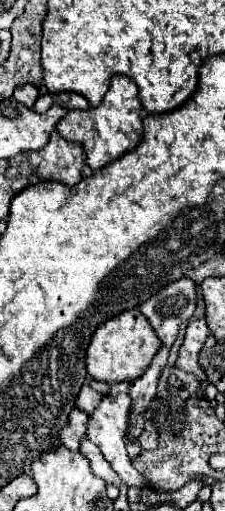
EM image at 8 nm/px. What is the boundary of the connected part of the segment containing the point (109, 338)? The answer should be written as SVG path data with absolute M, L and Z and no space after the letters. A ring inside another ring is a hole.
M138 309L124 311L116 315L114 319L108 319L94 333L90 347L86 351L86 369L96 381L104 381L104 383L128 381L130 383L148 369L152 357L160 351L160 347L162 347L160 339L156 331L152 329L152 325L148 323L148 319Z

